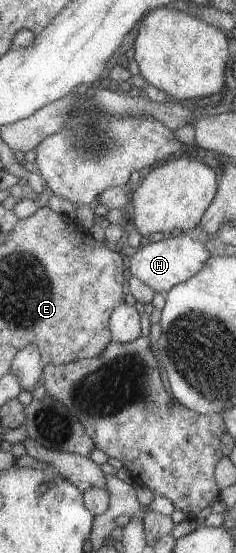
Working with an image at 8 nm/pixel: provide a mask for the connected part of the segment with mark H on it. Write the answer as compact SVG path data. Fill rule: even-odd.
M174 233L151 239L147 244L140 245L129 259L128 273L154 292L164 295L174 285L199 273L210 257L203 241L192 238L189 233Z

